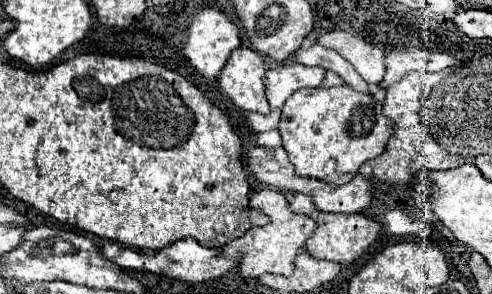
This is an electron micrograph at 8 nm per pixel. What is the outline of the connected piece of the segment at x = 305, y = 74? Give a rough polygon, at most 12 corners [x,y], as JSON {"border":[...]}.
{"border":[[300,63],[266,71],[264,93],[280,107],[296,91],[318,87],[326,71]]}

